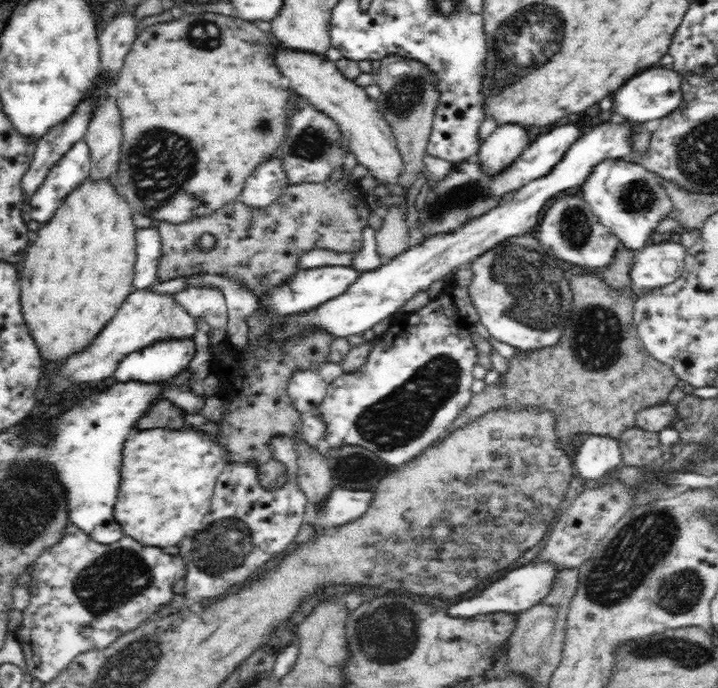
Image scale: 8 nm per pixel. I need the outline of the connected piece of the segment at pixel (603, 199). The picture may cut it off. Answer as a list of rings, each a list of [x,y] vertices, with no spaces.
[[[626,158],[596,164],[579,188],[598,221],[610,229],[626,248],[635,252],[652,245],[656,228],[673,210],[672,199],[660,183],[659,176]]]

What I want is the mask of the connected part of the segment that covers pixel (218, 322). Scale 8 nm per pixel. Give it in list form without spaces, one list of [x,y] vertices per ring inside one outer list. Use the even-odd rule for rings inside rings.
[[[187,287],[174,293],[173,298],[194,318],[204,318],[212,330],[209,344],[217,343],[227,333],[227,304],[221,290],[216,288]]]

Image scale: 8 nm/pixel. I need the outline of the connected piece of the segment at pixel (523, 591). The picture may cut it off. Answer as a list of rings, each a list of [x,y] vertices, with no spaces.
[[[533,563],[516,570],[506,572],[504,576],[486,586],[478,594],[470,598],[458,599],[458,602],[451,604],[448,608],[450,617],[473,617],[479,614],[495,612],[521,613],[531,606],[538,604],[551,591],[555,583],[555,576],[558,570],[552,563]]]

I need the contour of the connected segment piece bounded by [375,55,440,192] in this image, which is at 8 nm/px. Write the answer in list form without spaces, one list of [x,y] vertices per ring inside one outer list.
[[[400,55],[381,58],[375,67],[378,69],[375,83],[381,89],[381,95],[375,103],[378,111],[389,122],[390,129],[396,137],[398,151],[404,161],[404,172],[400,178],[400,185],[408,192],[410,186],[418,178],[418,174],[424,169],[423,158],[427,152],[427,142],[434,114],[436,114],[438,98],[440,98],[440,91],[437,88],[439,79],[434,72],[428,69],[426,63]]]

